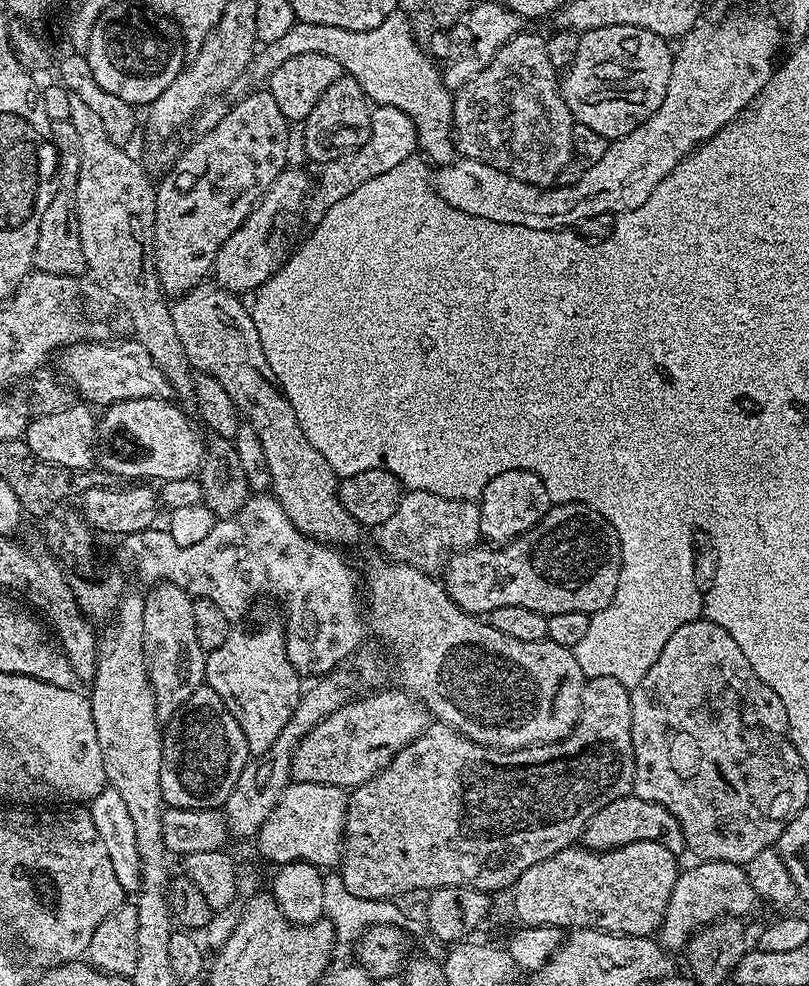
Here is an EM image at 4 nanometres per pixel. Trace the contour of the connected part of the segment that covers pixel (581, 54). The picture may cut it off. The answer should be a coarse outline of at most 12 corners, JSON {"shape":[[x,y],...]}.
{"shape":[[638,26],[583,33],[560,80],[609,142],[666,98],[674,55]]}

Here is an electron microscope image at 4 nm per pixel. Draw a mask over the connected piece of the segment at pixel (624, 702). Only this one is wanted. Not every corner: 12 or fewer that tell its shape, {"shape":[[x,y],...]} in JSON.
{"shape":[[631,691],[503,752],[429,723],[351,789],[354,898],[511,889],[632,792]]}

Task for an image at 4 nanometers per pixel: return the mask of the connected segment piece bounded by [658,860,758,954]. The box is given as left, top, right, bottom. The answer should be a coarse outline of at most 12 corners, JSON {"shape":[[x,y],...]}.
{"shape":[[700,860],[679,873],[658,929],[669,954],[697,928],[747,917],[745,869]]}

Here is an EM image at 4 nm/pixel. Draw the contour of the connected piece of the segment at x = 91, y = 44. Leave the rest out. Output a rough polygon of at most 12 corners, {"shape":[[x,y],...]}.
{"shape":[[114,2],[86,55],[94,82],[147,106],[178,78],[170,17]]}

